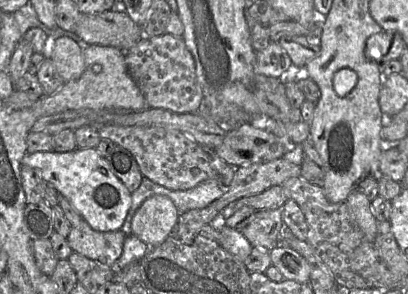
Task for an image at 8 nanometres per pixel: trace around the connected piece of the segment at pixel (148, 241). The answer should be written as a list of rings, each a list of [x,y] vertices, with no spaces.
[[[153,195],[136,210],[131,221],[132,234],[149,248],[156,247],[174,233],[178,216],[171,199]]]

